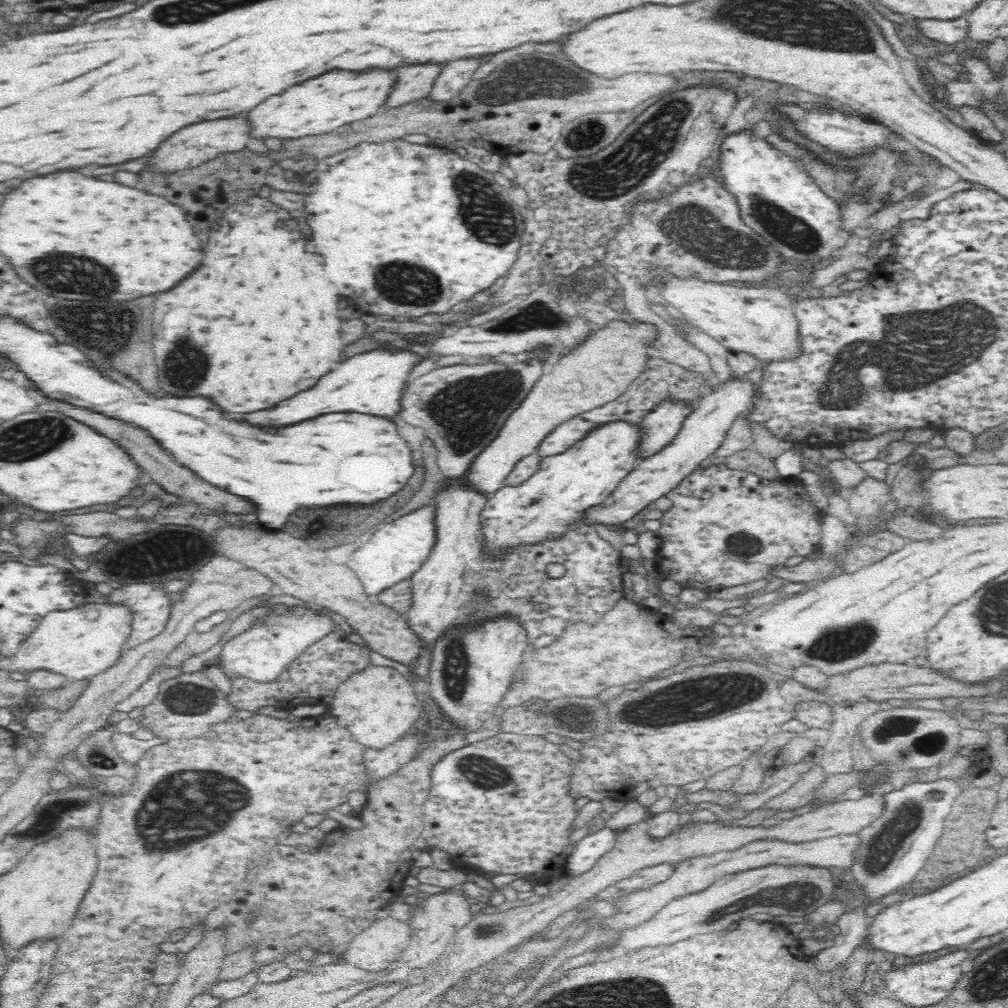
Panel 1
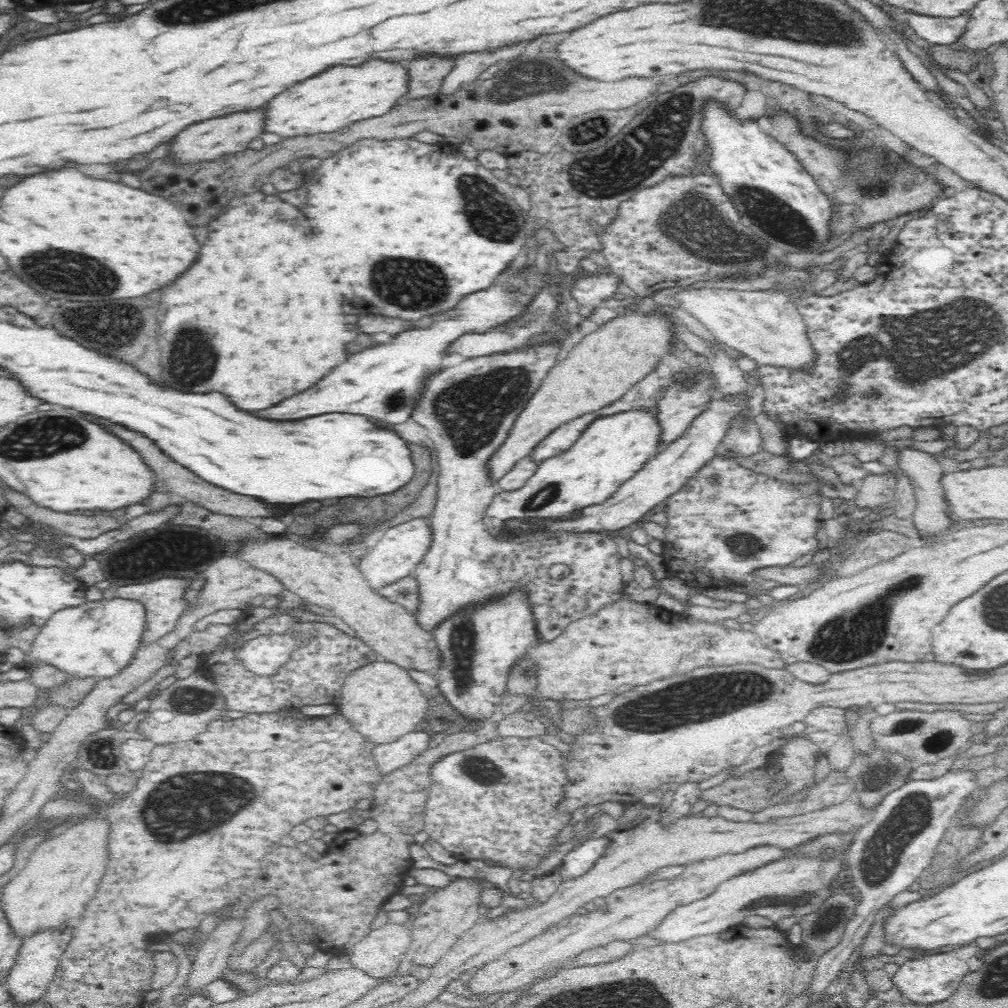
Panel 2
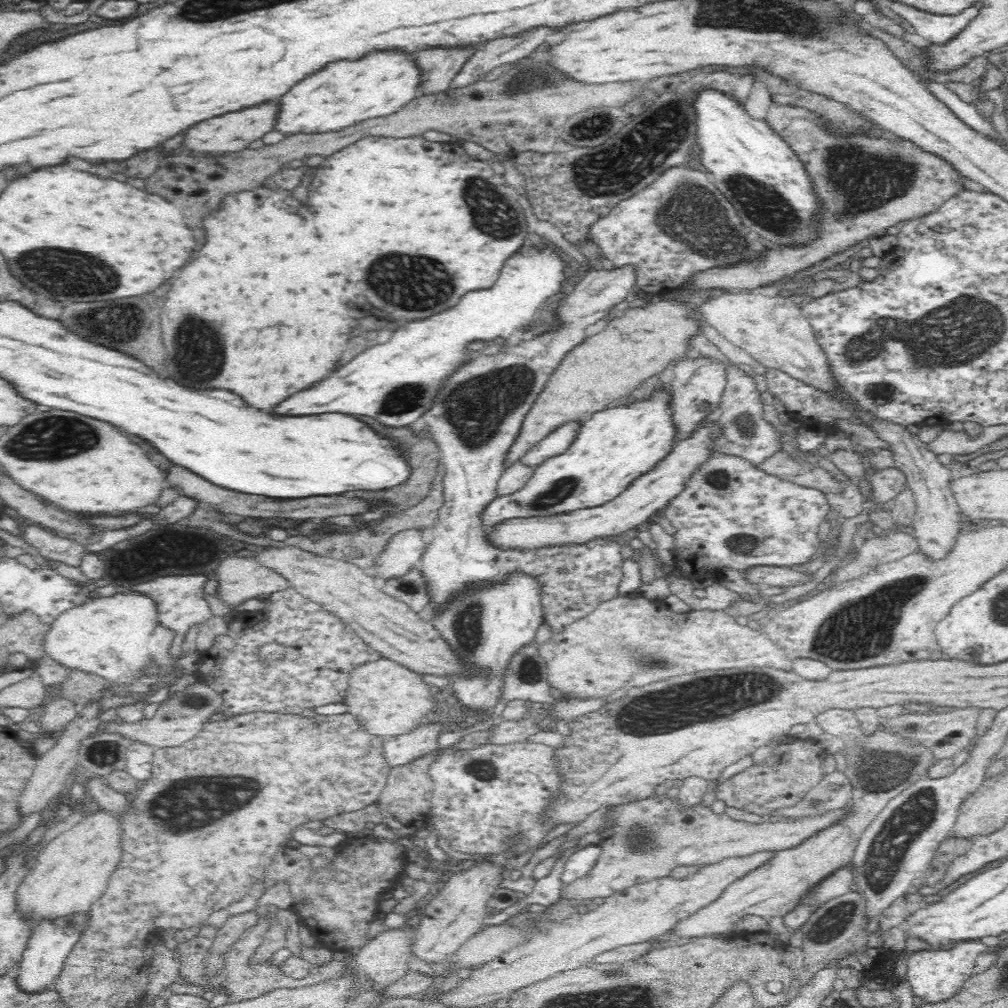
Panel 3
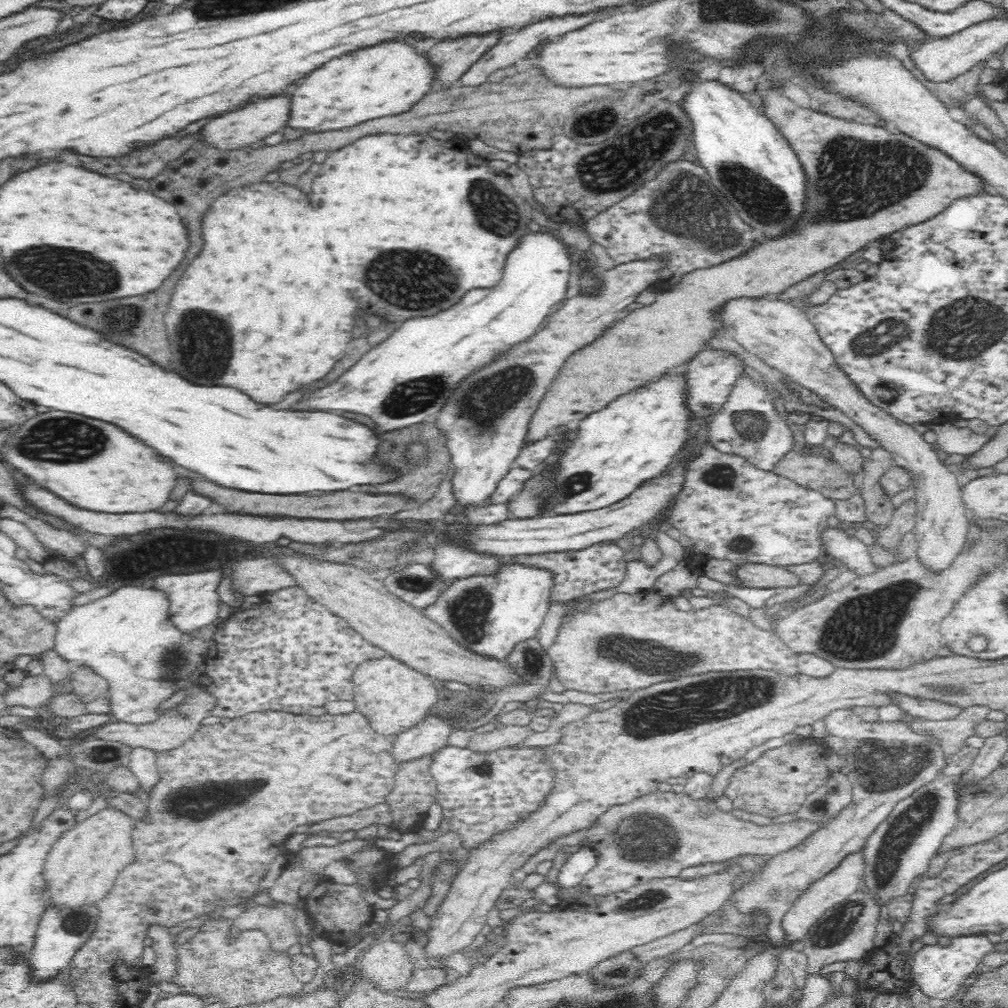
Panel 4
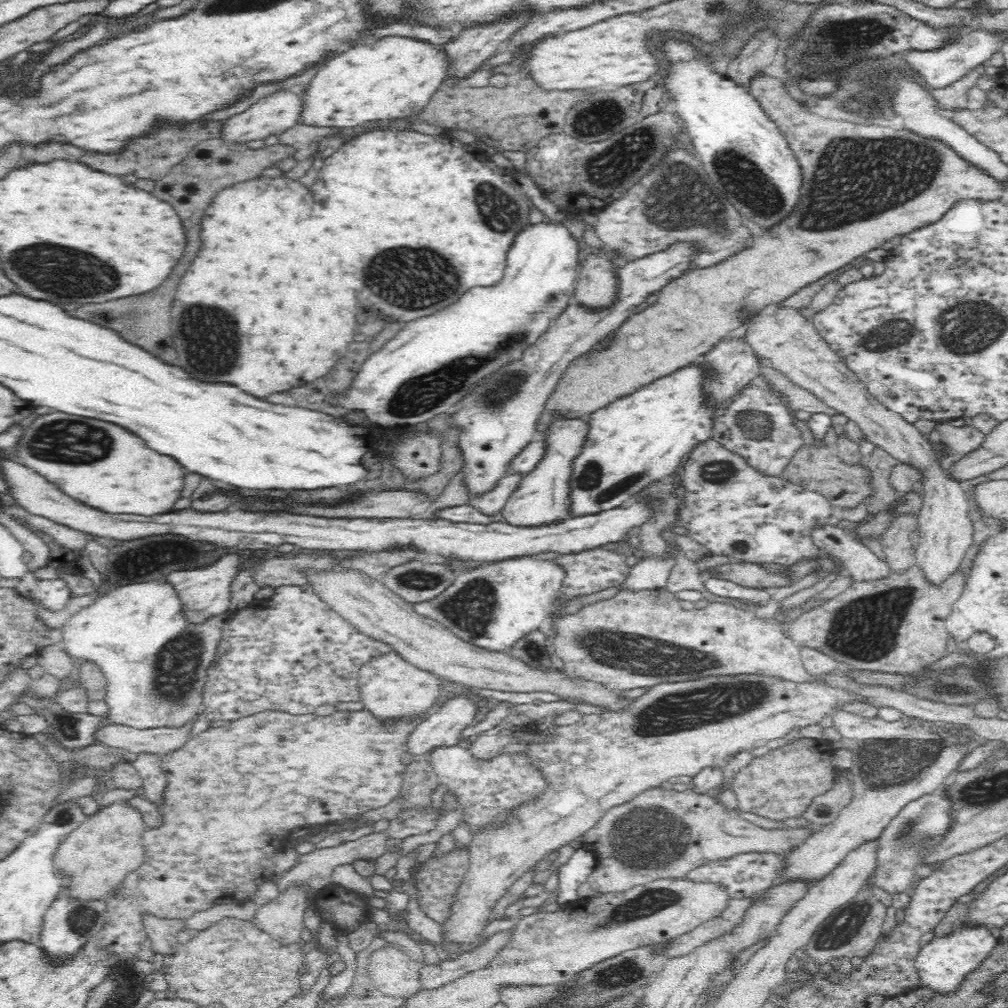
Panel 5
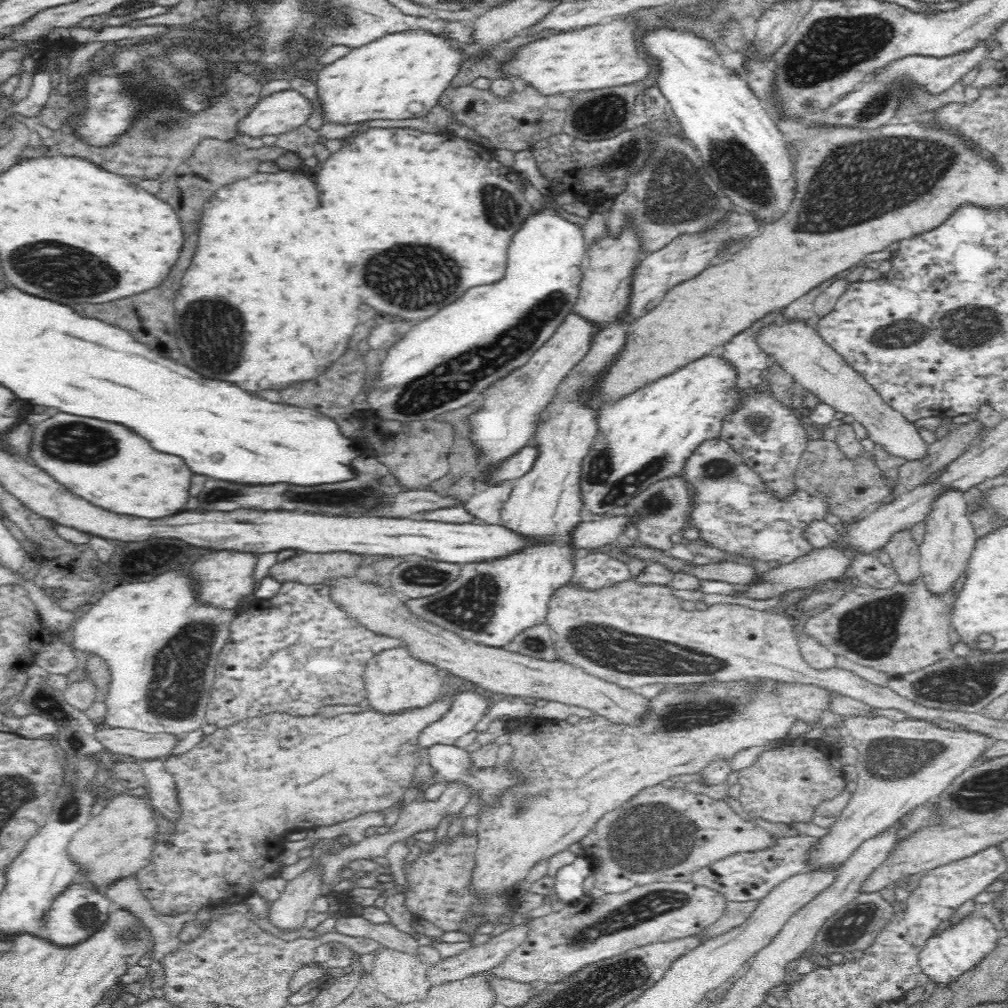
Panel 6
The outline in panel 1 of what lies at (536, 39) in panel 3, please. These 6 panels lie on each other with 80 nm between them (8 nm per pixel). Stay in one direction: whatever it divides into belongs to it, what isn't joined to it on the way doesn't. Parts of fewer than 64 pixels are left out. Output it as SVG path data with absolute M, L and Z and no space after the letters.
M456 60L444 64L430 87L427 98L430 102L446 102L454 98L472 80L474 70L476 60Z

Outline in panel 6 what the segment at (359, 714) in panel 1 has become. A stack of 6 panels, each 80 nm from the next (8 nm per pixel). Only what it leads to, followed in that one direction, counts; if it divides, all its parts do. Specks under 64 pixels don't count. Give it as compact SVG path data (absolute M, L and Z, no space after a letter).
M402 646L374 655L364 667L362 678L368 707L380 714L400 714L406 710L430 706L444 690L440 671L434 666L418 662Z

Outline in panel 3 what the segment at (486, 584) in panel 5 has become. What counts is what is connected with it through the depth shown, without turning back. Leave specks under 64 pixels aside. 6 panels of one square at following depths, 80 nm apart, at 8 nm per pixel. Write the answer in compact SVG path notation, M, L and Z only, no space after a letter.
M511 574L506 583L487 585L452 600L444 610L434 612L433 627L465 666L465 673L450 673L450 684L443 696L457 700L471 712L486 712L489 717L501 705L502 688L508 666L516 652L535 643L541 623L538 587L526 574Z

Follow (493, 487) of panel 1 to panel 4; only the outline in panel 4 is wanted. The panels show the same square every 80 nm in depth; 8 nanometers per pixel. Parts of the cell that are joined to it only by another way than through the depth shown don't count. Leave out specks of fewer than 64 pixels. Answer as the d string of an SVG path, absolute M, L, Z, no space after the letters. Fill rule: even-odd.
M772 86L771 89L761 93L766 101L765 117L772 121L776 130L790 143L804 165L805 174L808 174L808 208L798 226L798 234L792 230L792 234L783 238L764 239L738 258L685 274L678 284L658 290L652 304L625 313L620 320L606 327L601 335L592 339L592 342L575 350L566 358L532 413L523 447L543 440L570 420L582 420L590 413L606 408L607 404L619 396L643 388L652 380L664 376L668 370L688 362L697 352L706 348L706 342L712 340L718 330L721 331L719 322L711 314L726 299L781 294L812 274L839 264L857 250L865 250L876 239L886 238L906 226L930 220L930 217L940 214L955 198L984 192L982 182L977 176L966 172L939 150L922 146L921 142L904 134L891 132L887 127L878 127L856 119L850 122L819 113L805 105L801 107L786 99L781 88ZM946 172L952 172L950 184L946 184ZM848 174L852 174L850 180L842 180Z

